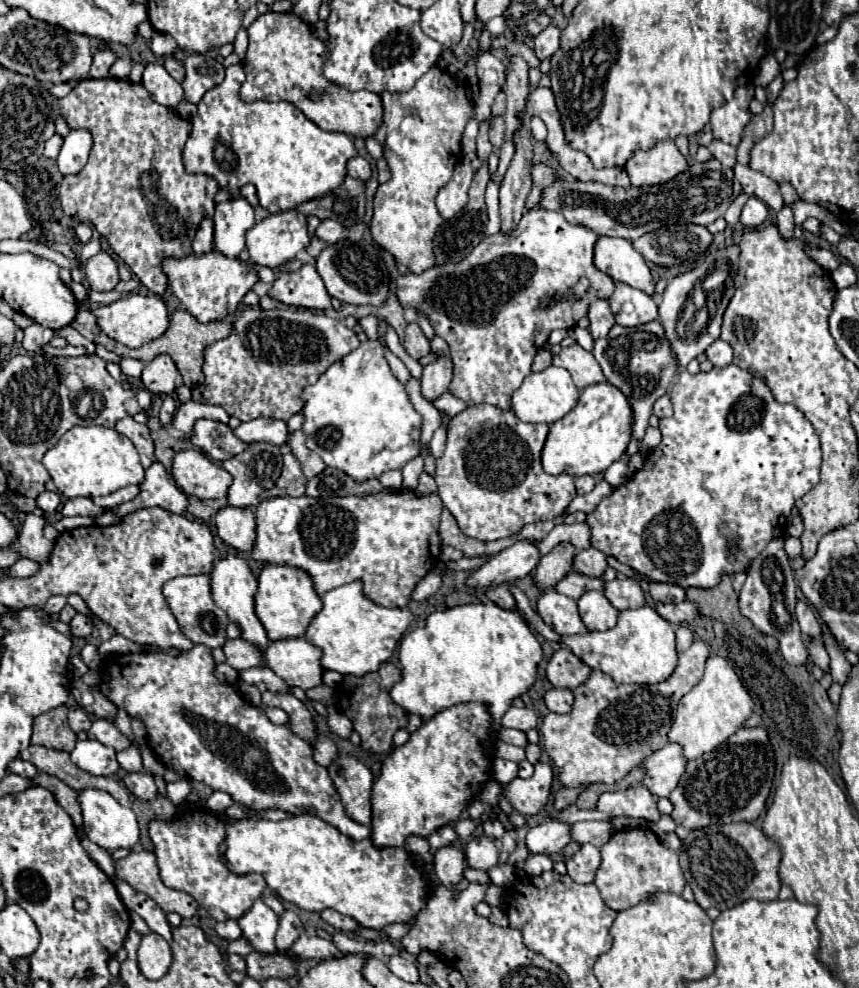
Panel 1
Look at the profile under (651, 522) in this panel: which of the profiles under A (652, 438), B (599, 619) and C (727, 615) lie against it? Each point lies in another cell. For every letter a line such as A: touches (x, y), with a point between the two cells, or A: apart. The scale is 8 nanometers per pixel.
A: touches (658, 443)
B: apart
C: touches (709, 588)

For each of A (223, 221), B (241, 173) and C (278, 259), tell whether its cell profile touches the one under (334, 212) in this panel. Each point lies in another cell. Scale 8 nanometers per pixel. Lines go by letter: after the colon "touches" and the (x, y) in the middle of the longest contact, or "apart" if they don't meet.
A: apart
B: touches (322, 195)
C: touches (300, 212)

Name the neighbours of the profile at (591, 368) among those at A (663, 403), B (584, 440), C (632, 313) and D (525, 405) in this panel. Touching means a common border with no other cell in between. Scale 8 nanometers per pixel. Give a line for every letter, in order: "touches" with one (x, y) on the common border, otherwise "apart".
A: apart
B: touches (592, 384)
C: apart
D: touches (569, 373)

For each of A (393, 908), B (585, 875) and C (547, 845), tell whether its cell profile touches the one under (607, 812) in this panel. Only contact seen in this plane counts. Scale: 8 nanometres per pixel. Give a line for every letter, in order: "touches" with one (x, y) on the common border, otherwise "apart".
A: apart
B: apart
C: touches (558, 820)

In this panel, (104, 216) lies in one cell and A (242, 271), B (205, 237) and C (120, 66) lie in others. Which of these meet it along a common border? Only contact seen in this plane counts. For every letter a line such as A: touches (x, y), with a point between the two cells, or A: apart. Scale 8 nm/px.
A: touches (162, 265)
B: touches (197, 230)
C: touches (117, 78)

